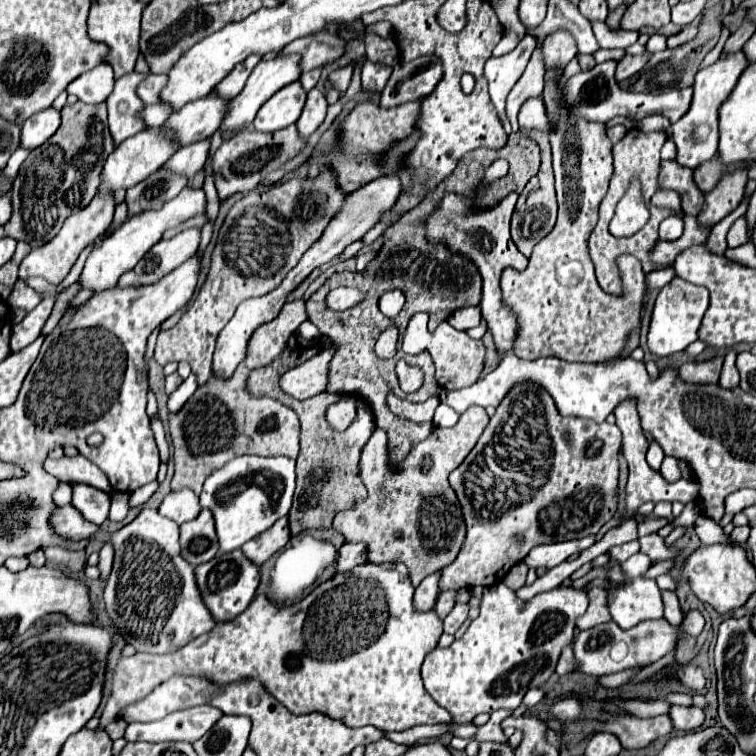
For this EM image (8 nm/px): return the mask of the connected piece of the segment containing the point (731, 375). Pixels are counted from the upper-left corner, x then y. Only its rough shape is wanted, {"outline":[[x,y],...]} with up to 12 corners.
{"outline":[[736,351],[724,357],[720,387],[738,387],[740,375],[736,369]]}

